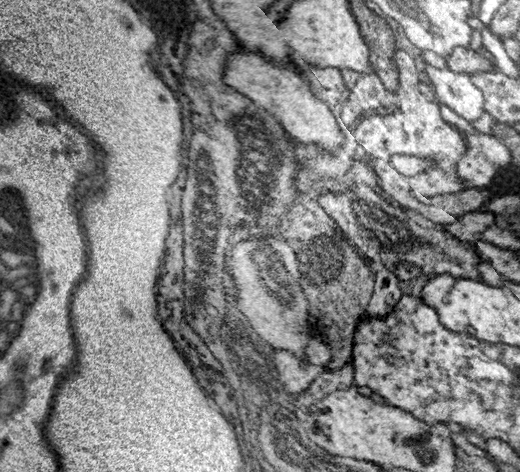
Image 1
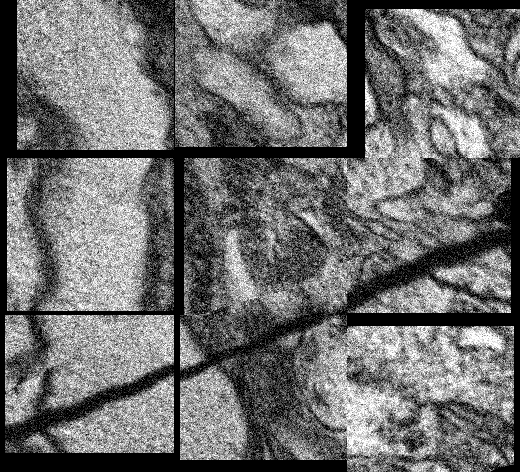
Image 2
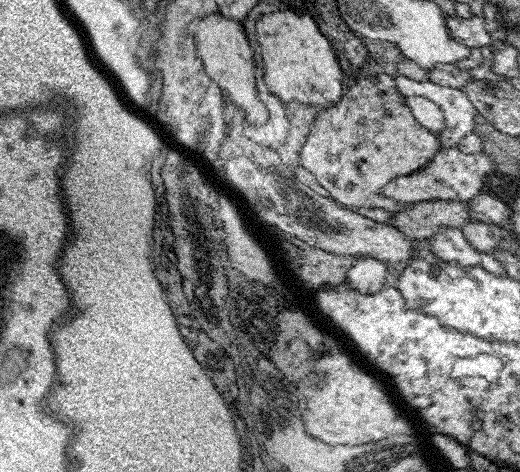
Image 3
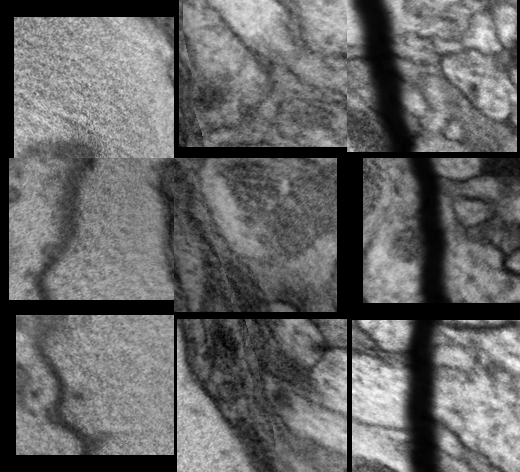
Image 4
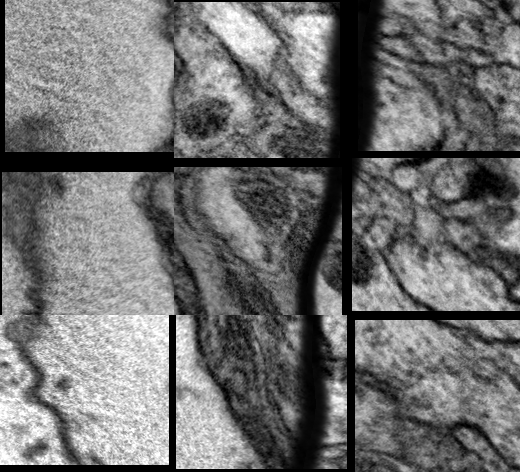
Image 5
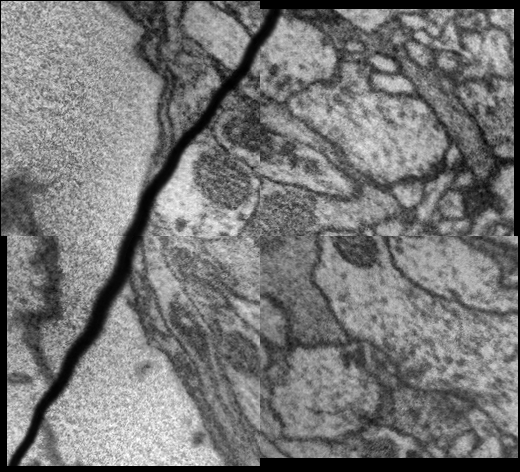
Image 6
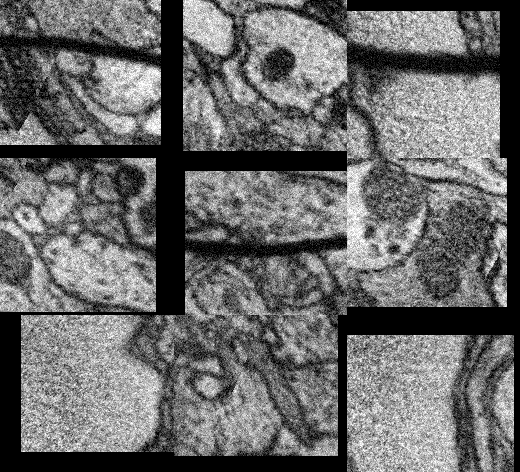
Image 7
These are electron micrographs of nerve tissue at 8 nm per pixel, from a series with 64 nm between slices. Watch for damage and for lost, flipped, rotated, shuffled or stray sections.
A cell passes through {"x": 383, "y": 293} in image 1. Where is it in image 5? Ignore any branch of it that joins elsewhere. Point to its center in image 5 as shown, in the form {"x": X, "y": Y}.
{"x": 380, "y": 234}

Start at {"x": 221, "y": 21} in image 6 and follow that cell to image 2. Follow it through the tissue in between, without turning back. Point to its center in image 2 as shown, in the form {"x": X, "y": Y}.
{"x": 224, "y": 75}

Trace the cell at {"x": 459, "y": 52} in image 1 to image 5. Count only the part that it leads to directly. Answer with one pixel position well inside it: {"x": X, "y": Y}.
{"x": 437, "y": 52}

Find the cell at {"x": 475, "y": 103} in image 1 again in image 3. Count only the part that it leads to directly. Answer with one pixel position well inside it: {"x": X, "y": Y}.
{"x": 460, "y": 113}

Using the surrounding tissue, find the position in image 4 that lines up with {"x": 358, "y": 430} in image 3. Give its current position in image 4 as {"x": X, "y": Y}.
{"x": 392, "y": 415}

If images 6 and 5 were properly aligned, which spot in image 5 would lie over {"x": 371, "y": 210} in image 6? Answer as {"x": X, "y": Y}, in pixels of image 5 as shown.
{"x": 366, "y": 197}

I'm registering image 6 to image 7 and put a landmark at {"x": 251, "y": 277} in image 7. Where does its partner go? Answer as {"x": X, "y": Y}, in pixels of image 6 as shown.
{"x": 406, "y": 433}

